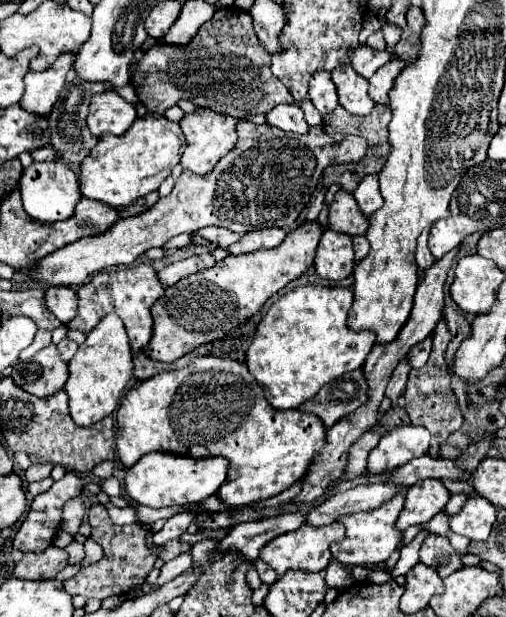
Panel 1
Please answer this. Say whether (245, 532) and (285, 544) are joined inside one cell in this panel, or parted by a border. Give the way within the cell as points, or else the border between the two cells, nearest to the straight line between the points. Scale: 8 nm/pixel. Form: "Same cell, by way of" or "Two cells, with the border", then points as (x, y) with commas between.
Two cells, with the border (259, 558), (260, 549), (268, 541), (280, 535), (297, 531), (300, 527), (307, 524)

